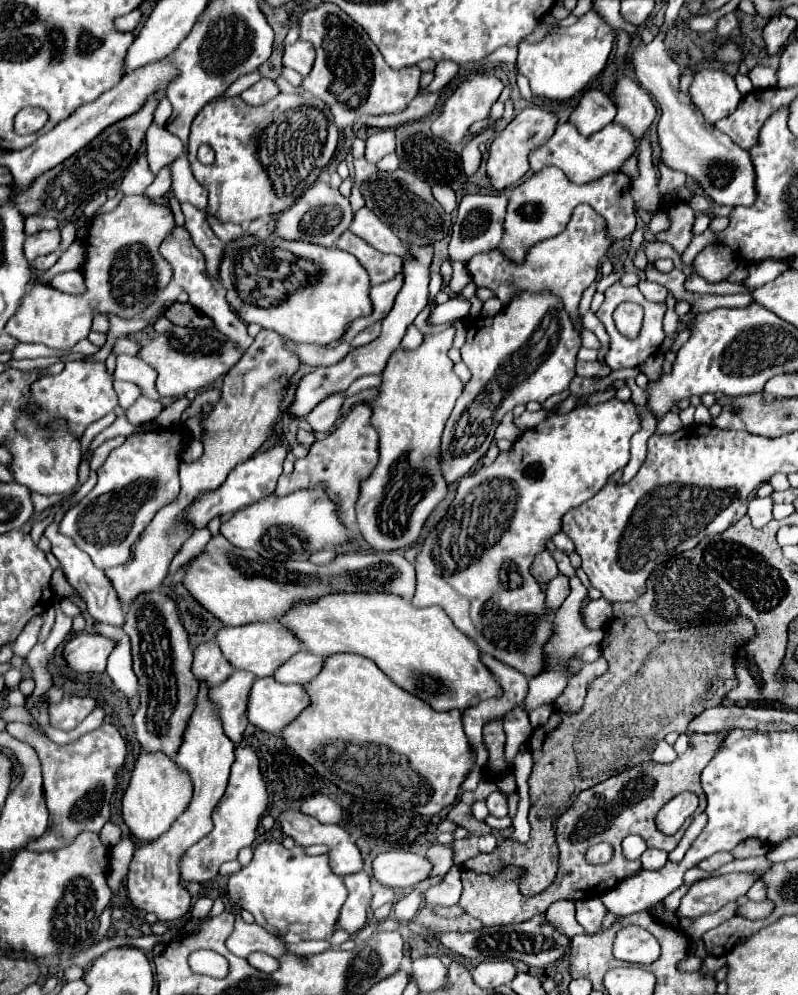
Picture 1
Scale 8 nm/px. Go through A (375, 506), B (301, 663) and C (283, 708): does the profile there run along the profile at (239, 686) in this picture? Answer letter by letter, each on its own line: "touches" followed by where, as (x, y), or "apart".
A: apart
B: apart
C: touches (246, 702)

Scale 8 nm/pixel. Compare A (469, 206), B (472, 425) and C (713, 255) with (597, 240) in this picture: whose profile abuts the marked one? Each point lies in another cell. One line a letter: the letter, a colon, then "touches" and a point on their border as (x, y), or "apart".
A: touches (480, 252)
B: touches (557, 296)
C: apart

